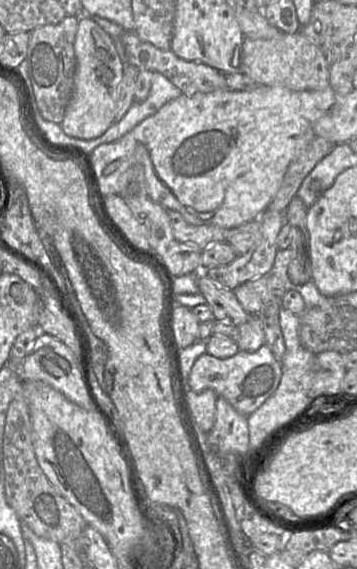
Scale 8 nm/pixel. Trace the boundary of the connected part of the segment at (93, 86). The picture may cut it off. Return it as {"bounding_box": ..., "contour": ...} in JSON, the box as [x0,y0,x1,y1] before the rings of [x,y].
{"bounding_box":[60,16,126,140],"contour":[[[90,16],[79,19],[74,52],[76,57],[74,88],[60,125],[70,137],[92,140],[103,135],[115,122],[118,86],[126,62],[120,58],[110,35]]]}

